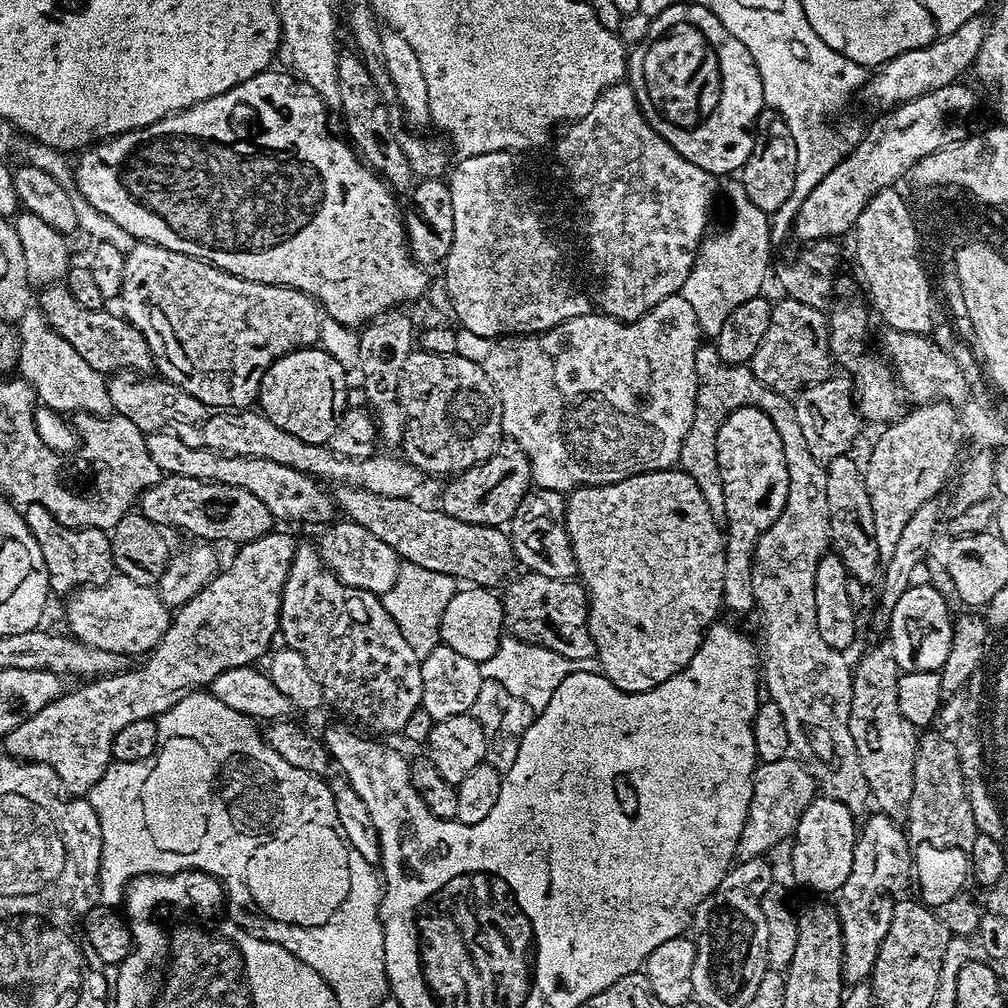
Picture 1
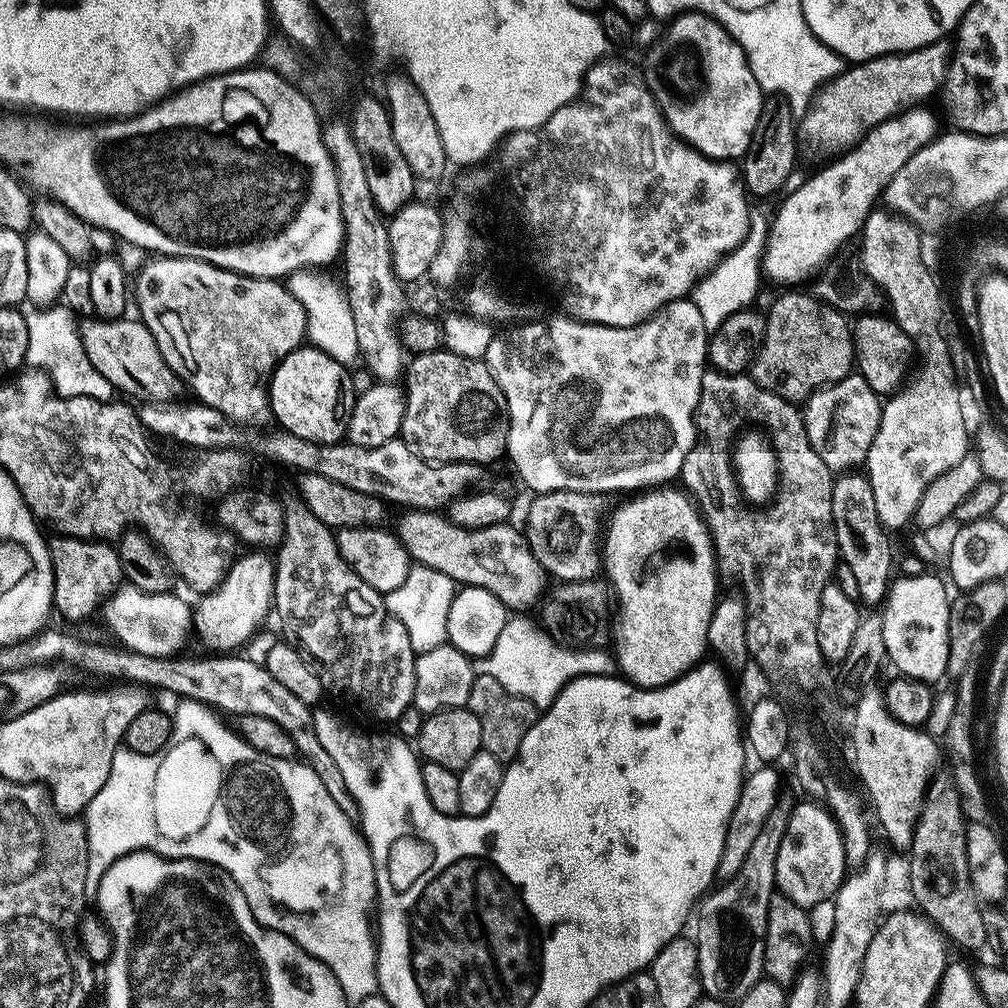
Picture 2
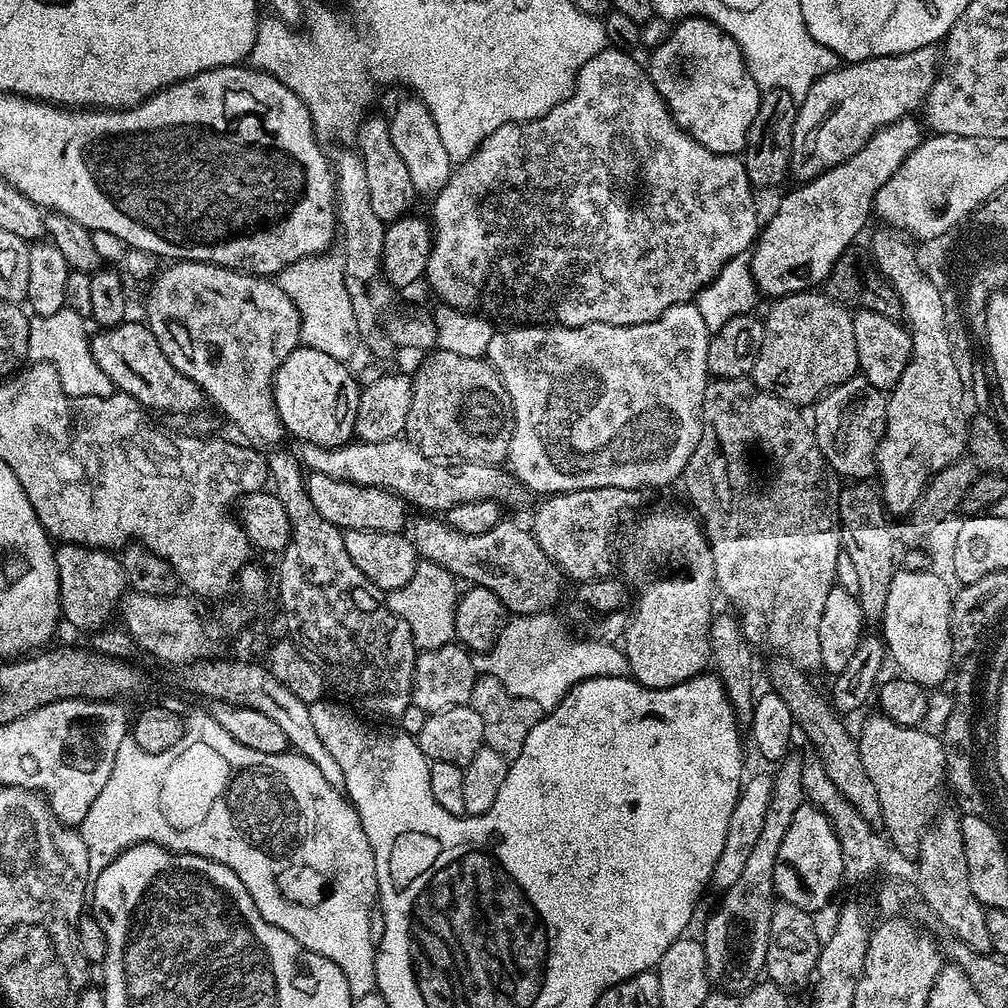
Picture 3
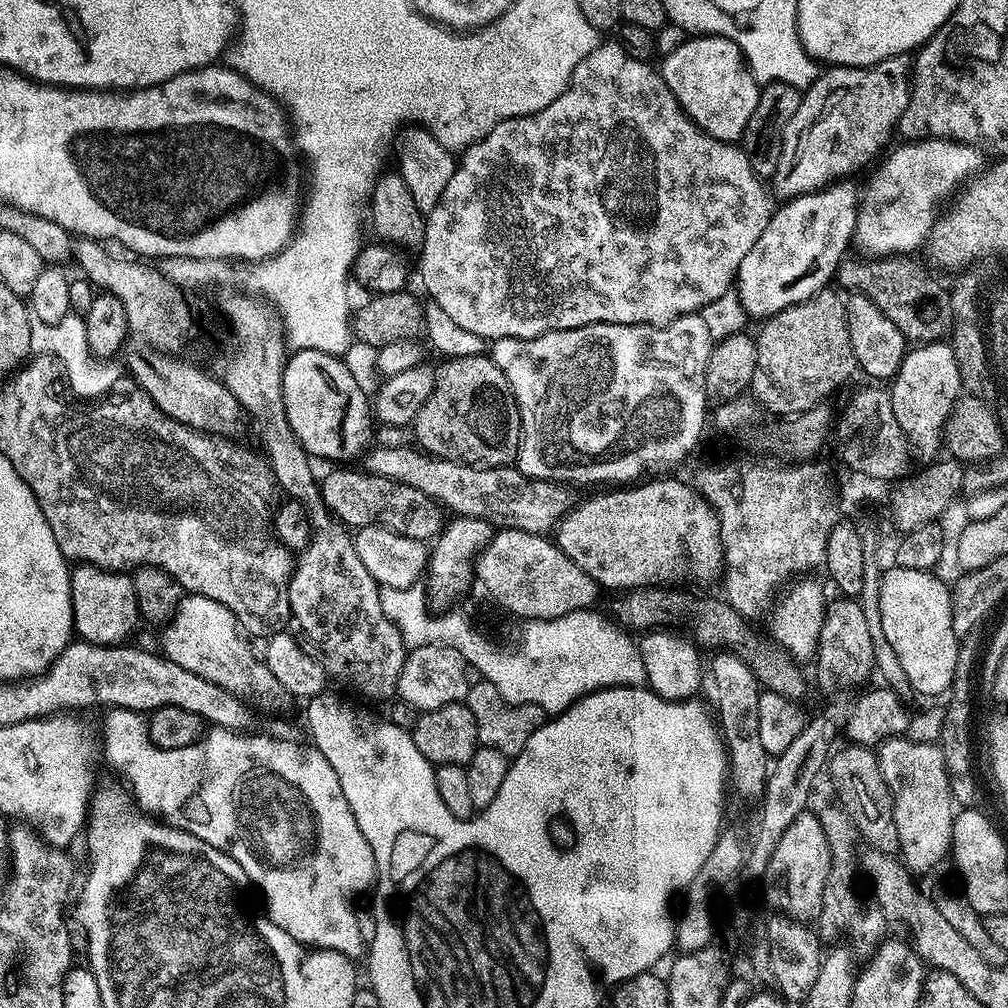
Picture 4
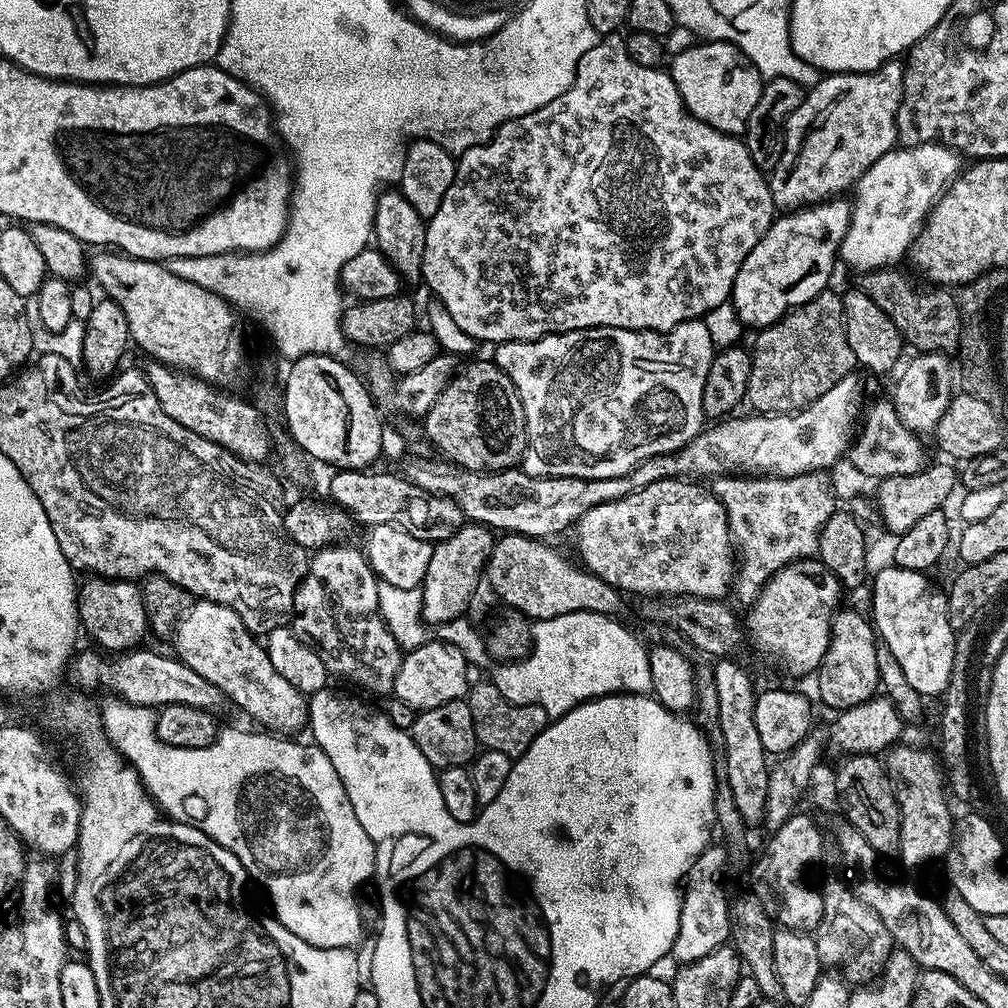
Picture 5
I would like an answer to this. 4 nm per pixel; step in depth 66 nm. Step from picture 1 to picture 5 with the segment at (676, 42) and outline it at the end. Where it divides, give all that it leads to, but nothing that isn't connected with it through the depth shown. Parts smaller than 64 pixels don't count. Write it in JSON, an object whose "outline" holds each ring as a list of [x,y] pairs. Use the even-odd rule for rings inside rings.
{"outline":[[[727,40],[696,42],[692,47],[673,55],[670,75],[682,102],[692,116],[697,116],[712,128],[729,134],[743,133],[750,110],[758,106],[762,77],[748,57]]]}

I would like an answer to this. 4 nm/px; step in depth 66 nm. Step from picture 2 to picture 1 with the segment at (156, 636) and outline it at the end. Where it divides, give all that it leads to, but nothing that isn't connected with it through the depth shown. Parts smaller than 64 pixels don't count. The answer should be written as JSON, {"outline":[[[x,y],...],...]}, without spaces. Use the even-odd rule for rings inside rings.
{"outline":[[[119,574],[113,575],[107,584],[77,591],[69,600],[68,624],[75,639],[98,646],[98,650],[124,652],[129,658],[136,658],[139,652],[151,653],[164,639],[170,623],[169,605],[155,587],[130,582],[130,578]]]}

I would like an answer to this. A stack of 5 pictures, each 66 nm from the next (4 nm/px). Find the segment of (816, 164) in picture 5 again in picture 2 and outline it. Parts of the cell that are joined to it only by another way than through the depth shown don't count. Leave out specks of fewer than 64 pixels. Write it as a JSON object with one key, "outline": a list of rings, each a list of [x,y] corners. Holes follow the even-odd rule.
{"outline":[[[947,39],[936,40],[924,48],[915,48],[912,52],[901,52],[865,60],[841,72],[816,93],[808,111],[803,113],[803,139],[805,136],[810,143],[820,144],[820,148],[824,152],[840,154],[854,147],[875,124],[881,124],[891,116],[899,116],[901,112],[906,112],[909,108],[915,108],[928,102],[935,92],[937,95],[943,89],[944,80],[948,77],[948,67],[954,55],[953,49],[948,44]]]}

